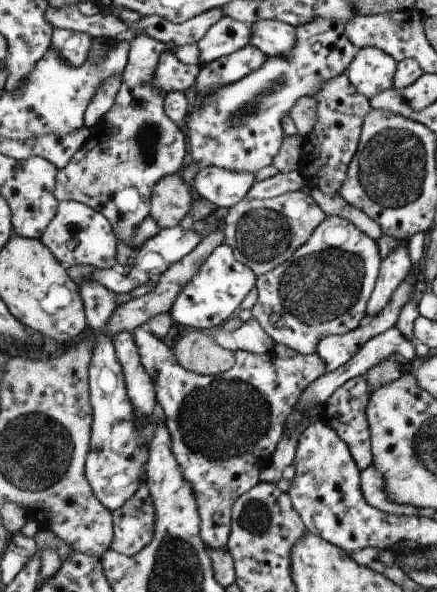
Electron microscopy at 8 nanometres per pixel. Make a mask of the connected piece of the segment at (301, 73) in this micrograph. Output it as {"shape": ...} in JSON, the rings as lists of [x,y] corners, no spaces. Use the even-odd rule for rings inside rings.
{"shape":[[[313,18],[310,22],[296,27],[296,40],[296,46],[288,58],[283,56],[268,58],[263,67],[235,83],[221,86],[204,99],[204,104],[195,106],[185,121],[184,130],[190,138],[189,152],[193,162],[201,170],[217,166],[238,172],[254,173],[267,165],[272,165],[287,137],[281,127],[283,117],[290,116],[294,105],[303,96],[315,96],[326,81],[345,73],[357,53],[357,47],[346,36],[345,23],[341,20]]]}

